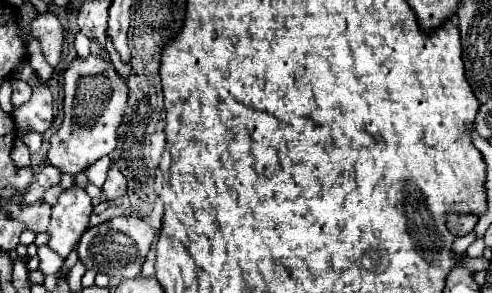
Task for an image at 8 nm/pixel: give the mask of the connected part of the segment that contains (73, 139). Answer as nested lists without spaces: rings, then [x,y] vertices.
[[[92,44],[92,54],[86,60],[76,58],[64,72],[64,122],[50,138],[52,148],[48,150],[48,162],[60,172],[76,176],[110,154],[116,146],[116,130],[124,116],[126,98],[126,82],[116,74],[114,66],[100,58],[100,48]]]

